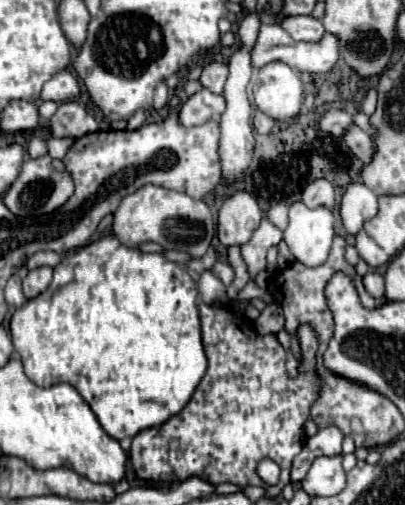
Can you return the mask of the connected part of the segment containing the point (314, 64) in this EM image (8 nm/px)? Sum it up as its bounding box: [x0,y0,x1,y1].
[252,24,340,74]

